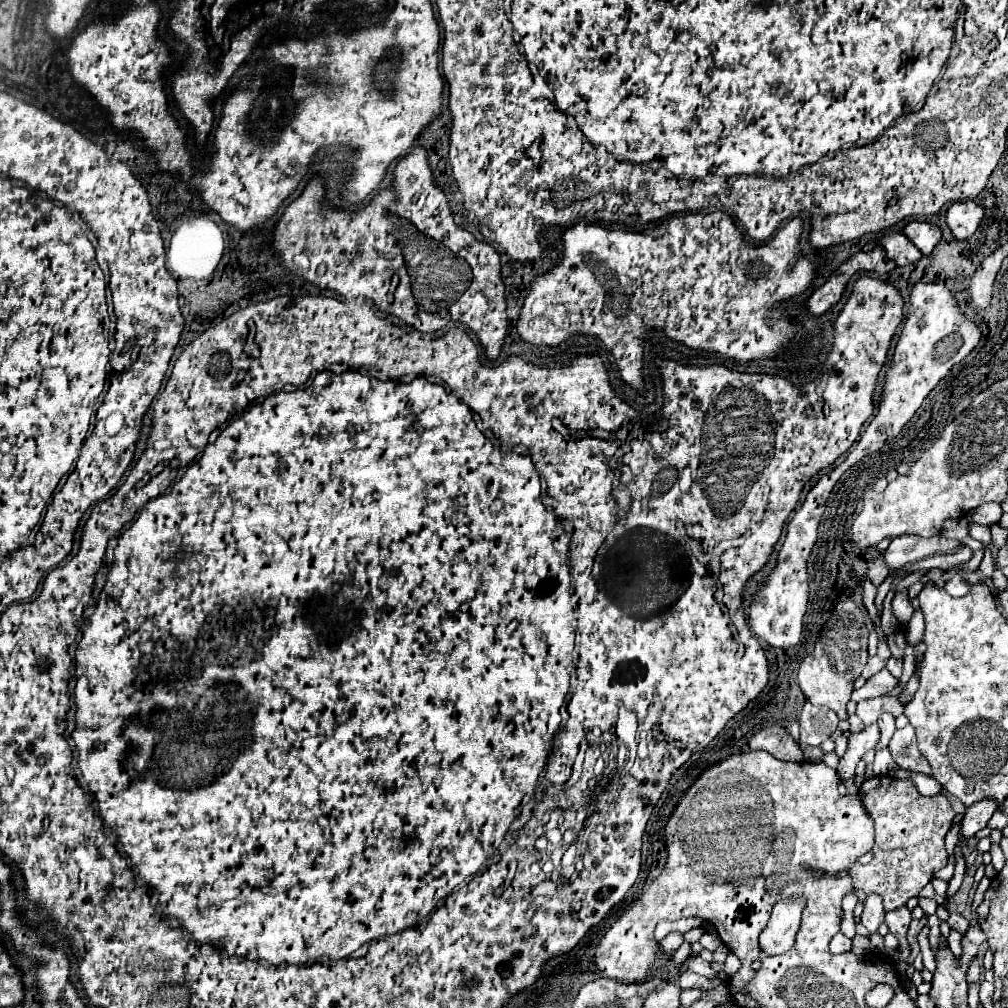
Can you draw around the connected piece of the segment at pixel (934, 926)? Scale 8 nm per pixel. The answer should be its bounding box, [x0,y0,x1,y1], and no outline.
[927,914,940,960]

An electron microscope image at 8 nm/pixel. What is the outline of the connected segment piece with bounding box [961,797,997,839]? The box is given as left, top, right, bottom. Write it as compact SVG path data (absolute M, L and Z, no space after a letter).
M985 797L973 805L969 805L965 809L965 815L963 815L963 821L961 821L961 833L969 839L973 837L979 829L983 829L989 821L989 817L997 811L997 801L993 797Z

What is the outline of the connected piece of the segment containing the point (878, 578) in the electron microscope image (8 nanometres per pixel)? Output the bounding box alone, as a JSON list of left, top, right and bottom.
[867,557,889,585]

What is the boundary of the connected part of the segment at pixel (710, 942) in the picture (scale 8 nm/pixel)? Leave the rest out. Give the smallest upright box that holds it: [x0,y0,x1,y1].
[699,933,722,952]

